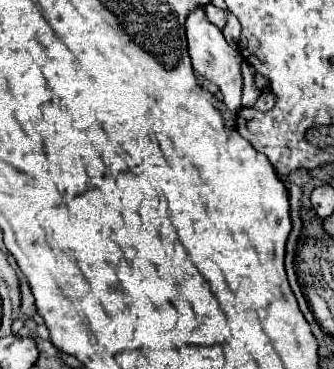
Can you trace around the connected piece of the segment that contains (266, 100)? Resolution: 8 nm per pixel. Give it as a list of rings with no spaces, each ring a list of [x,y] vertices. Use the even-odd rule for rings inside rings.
[[[263,92],[263,94],[259,96],[259,100],[255,102],[255,108],[261,110],[261,112],[271,110],[273,106],[275,106],[275,94],[273,94],[273,92]]]

